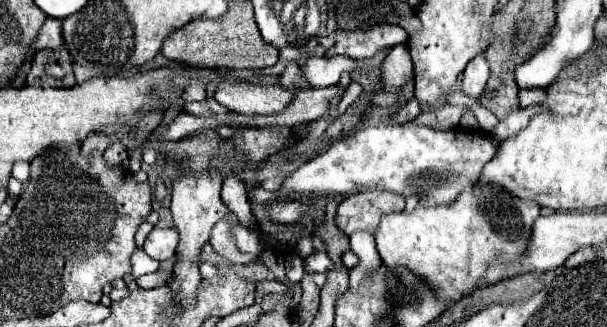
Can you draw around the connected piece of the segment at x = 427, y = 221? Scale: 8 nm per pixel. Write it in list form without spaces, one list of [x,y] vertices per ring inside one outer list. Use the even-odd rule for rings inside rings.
[[[483,183],[463,189],[449,205],[421,199],[411,213],[385,213],[375,231],[375,245],[385,265],[403,265],[411,269],[435,287],[439,299],[453,301],[475,287],[487,265],[499,253],[505,259],[519,259],[537,217],[539,205],[535,201],[523,201],[499,185]]]

